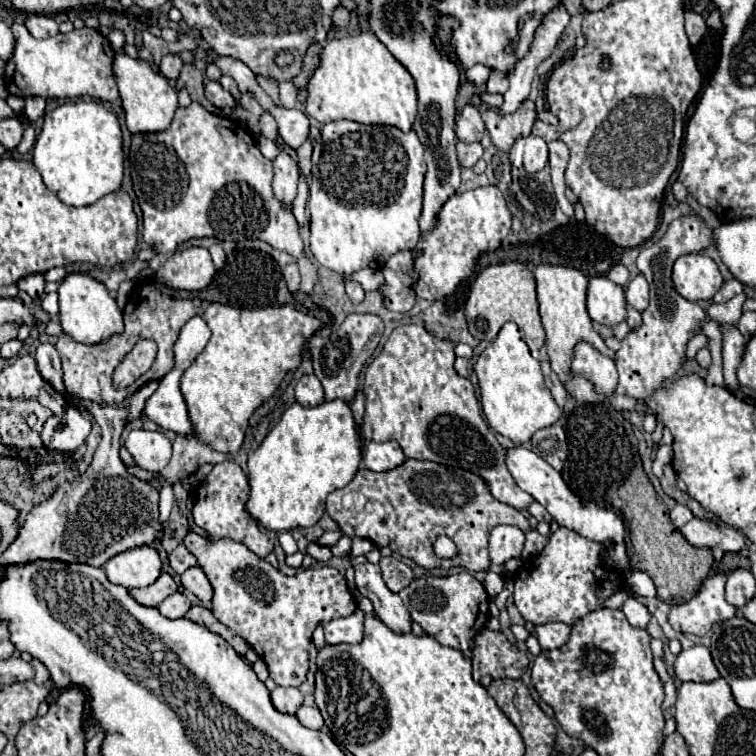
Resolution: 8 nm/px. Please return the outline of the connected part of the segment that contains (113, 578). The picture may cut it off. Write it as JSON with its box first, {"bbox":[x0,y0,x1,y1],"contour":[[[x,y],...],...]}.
{"bbox":[104,545,162,589],"contour":[[[146,545],[118,553],[116,557],[112,557],[112,561],[106,561],[104,571],[110,583],[122,585],[126,589],[148,587],[162,573],[158,551]]]}

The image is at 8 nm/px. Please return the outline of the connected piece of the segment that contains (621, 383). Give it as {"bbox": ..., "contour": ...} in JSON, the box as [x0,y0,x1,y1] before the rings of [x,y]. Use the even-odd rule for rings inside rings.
{"bbox":[614,217,712,399],"contour":[[[692,217],[676,219],[668,233],[656,241],[652,247],[646,247],[638,255],[638,269],[650,283],[650,305],[642,311],[642,325],[632,329],[626,339],[622,339],[622,347],[616,353],[614,361],[618,367],[618,387],[616,391],[634,399],[650,399],[654,391],[662,387],[662,383],[676,375],[684,361],[686,343],[692,335],[700,333],[706,323],[706,313],[698,303],[692,303],[680,293],[676,293],[670,273],[672,265],[680,255],[698,253],[700,249],[712,245],[712,231],[704,221]]]}

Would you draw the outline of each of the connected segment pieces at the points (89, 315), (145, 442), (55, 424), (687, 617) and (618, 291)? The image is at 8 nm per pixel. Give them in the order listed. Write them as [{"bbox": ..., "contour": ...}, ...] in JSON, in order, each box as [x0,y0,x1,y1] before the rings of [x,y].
[{"bbox":[58,273,124,345],"contour":[[[82,273],[66,275],[66,279],[58,287],[58,295],[60,295],[60,323],[64,333],[72,337],[72,341],[82,345],[98,345],[124,331],[122,311],[110,297],[108,289],[102,283],[94,281],[92,277]]]},{"bbox":[124,429,172,473],"contour":[[[132,429],[124,441],[124,447],[130,451],[134,463],[150,473],[160,473],[172,453],[170,441],[160,431]]]},{"bbox":[42,407,92,453],"contour":[[[68,407],[64,417],[52,415],[42,429],[42,443],[46,449],[62,451],[62,453],[74,453],[78,447],[82,447],[90,435],[92,423],[80,415],[78,409]]]},{"bbox":[668,573,736,637],"contour":[[[714,573],[704,579],[694,597],[686,603],[672,605],[668,621],[674,631],[704,637],[714,623],[736,615],[736,607],[724,599],[724,573]]]},{"bbox":[586,275,626,327],"contour":[[[606,275],[590,277],[586,305],[592,321],[598,321],[608,327],[614,327],[624,321],[624,313],[626,313],[624,291]]]}]

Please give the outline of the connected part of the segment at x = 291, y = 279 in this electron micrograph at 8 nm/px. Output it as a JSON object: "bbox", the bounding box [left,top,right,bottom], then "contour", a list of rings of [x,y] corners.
{"bbox":[282,263,300,293],"contour":[[[288,263],[288,265],[284,267],[282,275],[284,275],[286,283],[288,283],[288,289],[290,289],[292,293],[296,293],[298,287],[300,287],[300,273],[298,273],[298,269],[296,269],[296,263]]]}

